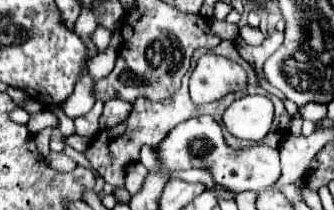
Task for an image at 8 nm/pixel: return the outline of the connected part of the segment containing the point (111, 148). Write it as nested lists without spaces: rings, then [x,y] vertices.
[[[188,71],[188,75],[184,75],[182,87],[168,101],[154,103],[154,101],[148,101],[148,99],[138,99],[134,103],[134,109],[132,109],[132,113],[130,113],[130,117],[126,121],[122,121],[114,129],[100,131],[94,137],[92,145],[84,151],[84,155],[90,161],[92,169],[106,183],[124,185],[124,165],[138,161],[138,153],[140,153],[142,145],[154,147],[156,143],[160,143],[160,139],[164,139],[164,135],[168,135],[168,131],[172,127],[176,127],[176,123],[182,123],[184,119],[200,115],[200,107],[196,107],[196,103],[188,95],[188,79],[190,79],[190,71]]]

